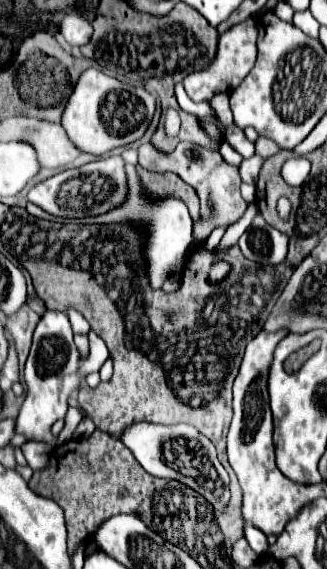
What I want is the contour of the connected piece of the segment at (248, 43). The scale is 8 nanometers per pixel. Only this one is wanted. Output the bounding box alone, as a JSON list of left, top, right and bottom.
[183,19,257,103]

